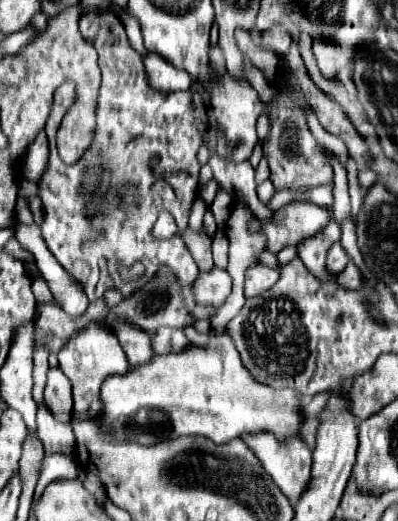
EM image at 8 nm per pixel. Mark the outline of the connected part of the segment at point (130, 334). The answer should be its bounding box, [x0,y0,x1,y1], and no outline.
[114,323,154,367]

